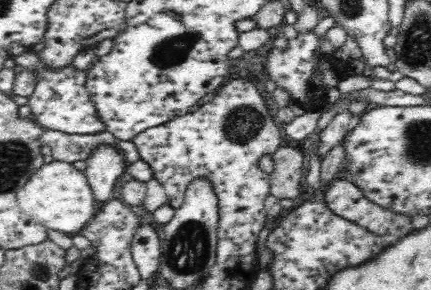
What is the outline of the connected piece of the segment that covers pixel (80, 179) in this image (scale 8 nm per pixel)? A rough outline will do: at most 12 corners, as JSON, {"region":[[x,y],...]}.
{"region":[[47,159],[17,191],[22,213],[66,234],[96,215],[85,170]]}

